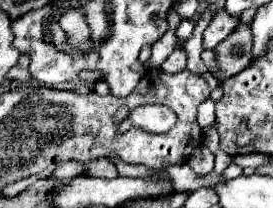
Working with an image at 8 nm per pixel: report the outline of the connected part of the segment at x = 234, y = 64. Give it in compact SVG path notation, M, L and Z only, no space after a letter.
M237 27L215 47L215 53L219 61L219 79L227 79L243 71L251 63L251 27Z

